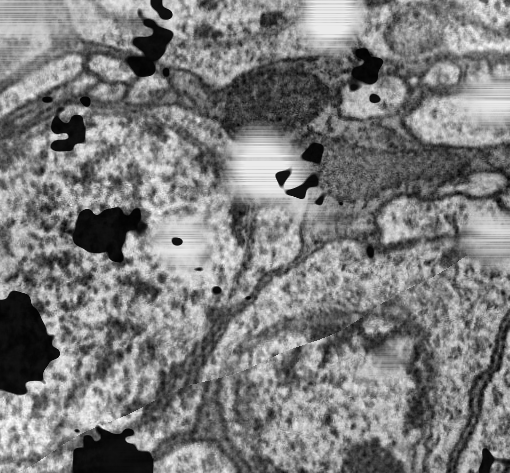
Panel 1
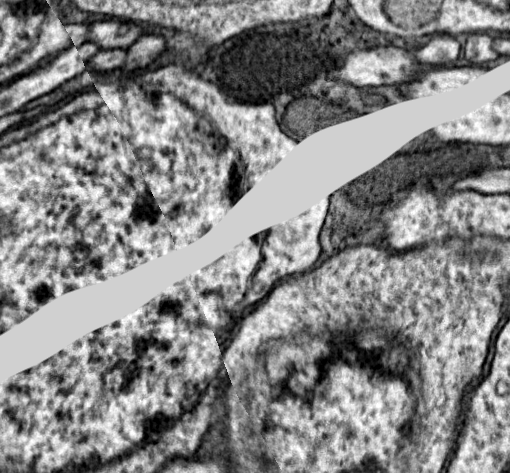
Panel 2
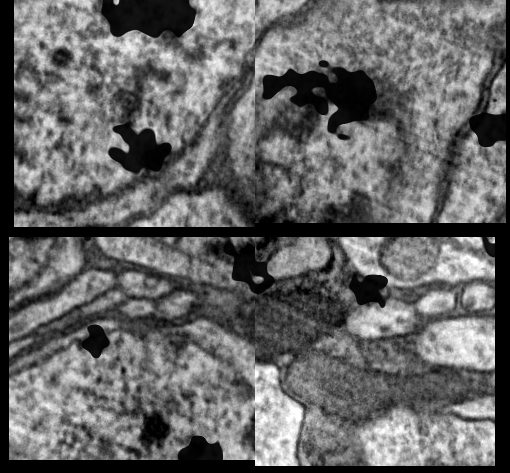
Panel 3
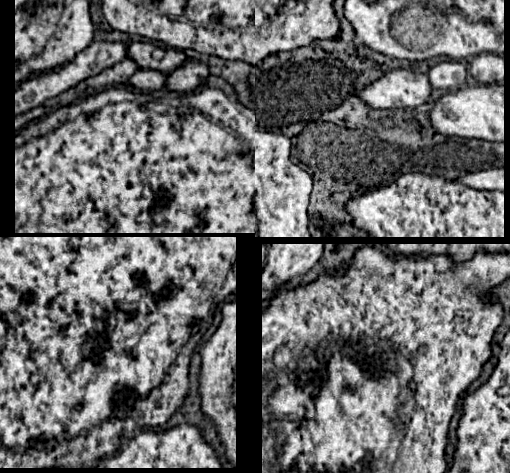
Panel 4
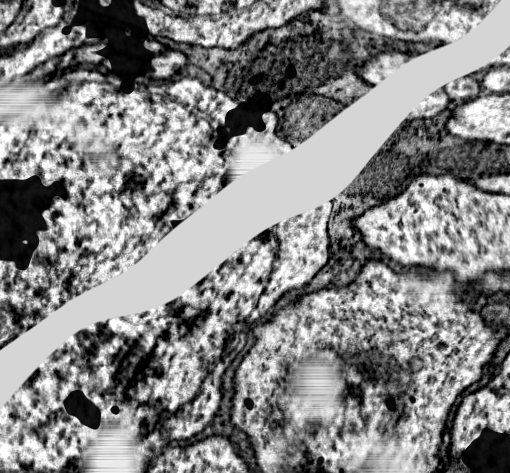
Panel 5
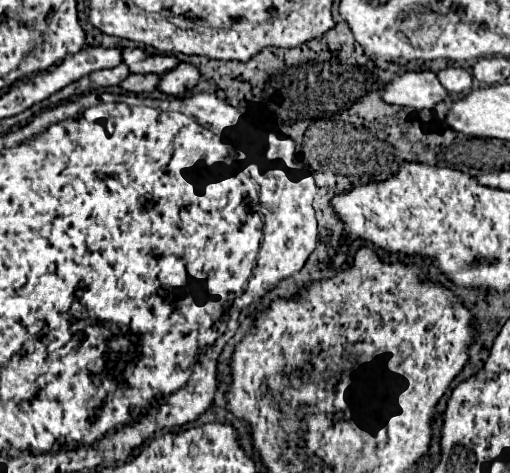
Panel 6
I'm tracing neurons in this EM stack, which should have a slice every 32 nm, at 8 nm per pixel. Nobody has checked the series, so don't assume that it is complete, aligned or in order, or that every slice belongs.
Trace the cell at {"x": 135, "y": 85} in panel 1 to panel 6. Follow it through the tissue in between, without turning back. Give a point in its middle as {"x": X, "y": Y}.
{"x": 179, "y": 82}

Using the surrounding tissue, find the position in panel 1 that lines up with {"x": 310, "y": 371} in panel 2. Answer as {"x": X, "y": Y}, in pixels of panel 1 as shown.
{"x": 314, "y": 354}

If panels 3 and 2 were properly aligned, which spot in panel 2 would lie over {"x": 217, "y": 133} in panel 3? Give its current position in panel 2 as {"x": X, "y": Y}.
{"x": 218, "y": 402}

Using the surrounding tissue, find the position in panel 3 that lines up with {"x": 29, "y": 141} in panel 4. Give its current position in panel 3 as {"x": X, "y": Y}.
{"x": 23, "y": 368}

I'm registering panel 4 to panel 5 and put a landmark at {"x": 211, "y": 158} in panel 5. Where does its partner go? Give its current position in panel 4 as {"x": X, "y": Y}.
{"x": 241, "y": 174}

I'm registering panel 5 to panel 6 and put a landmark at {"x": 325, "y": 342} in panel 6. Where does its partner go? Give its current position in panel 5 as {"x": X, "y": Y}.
{"x": 333, "y": 354}

